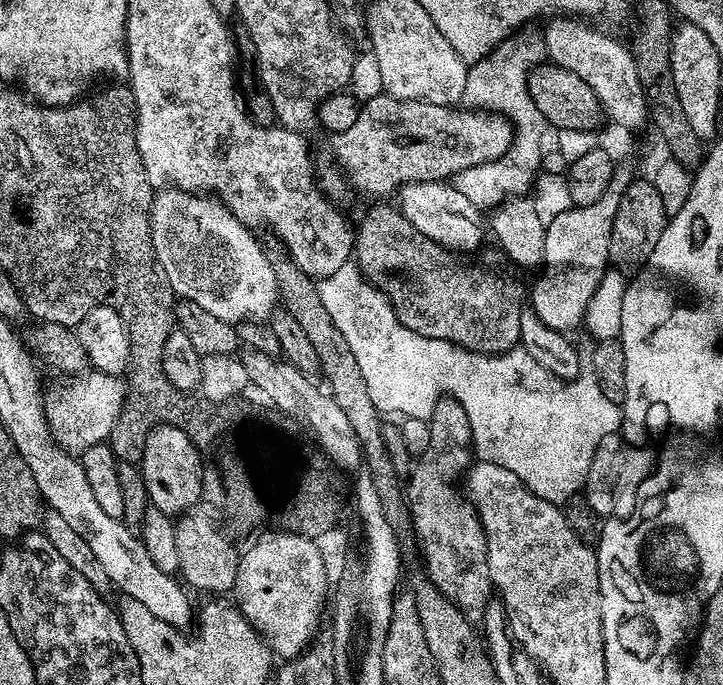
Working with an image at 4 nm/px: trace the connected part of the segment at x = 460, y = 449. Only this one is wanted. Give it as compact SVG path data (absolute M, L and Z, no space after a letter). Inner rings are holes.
M451 398L437 402L426 427L428 449L418 456L406 480L412 532L420 539L420 552L424 555L424 568L432 579L429 580L431 587L469 613L479 613L494 592L486 558L486 534L471 500L461 493L460 497L452 485L473 463L472 427L466 410Z

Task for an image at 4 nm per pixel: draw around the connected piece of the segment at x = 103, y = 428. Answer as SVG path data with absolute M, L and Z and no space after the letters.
M85 370L71 378L60 378L57 384L47 385L44 392L44 413L50 426L52 442L79 457L90 446L105 443L122 414L126 384L116 376L103 376L100 372Z

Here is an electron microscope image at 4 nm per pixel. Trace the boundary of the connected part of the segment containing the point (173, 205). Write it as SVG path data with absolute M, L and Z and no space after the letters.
M168 186L153 195L150 219L156 257L173 293L180 300L198 302L202 310L233 326L267 321L272 309L277 307L278 293L274 270L270 270L270 262L264 253L265 245L252 237L255 235L248 226L234 218L221 200L212 194L197 194L192 190Z

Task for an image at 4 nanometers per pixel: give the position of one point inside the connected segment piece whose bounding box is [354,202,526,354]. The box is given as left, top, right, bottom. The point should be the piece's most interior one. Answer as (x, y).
(435, 292)

